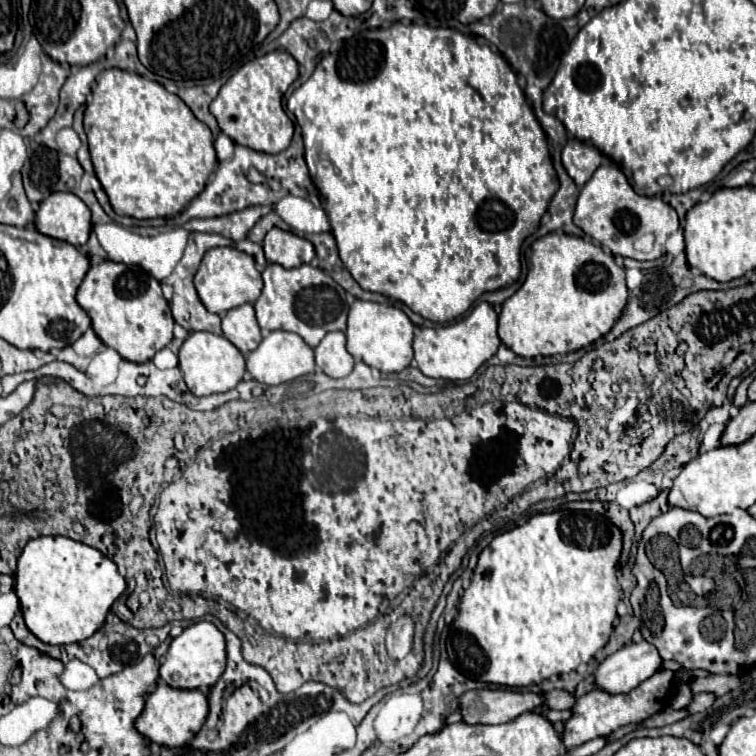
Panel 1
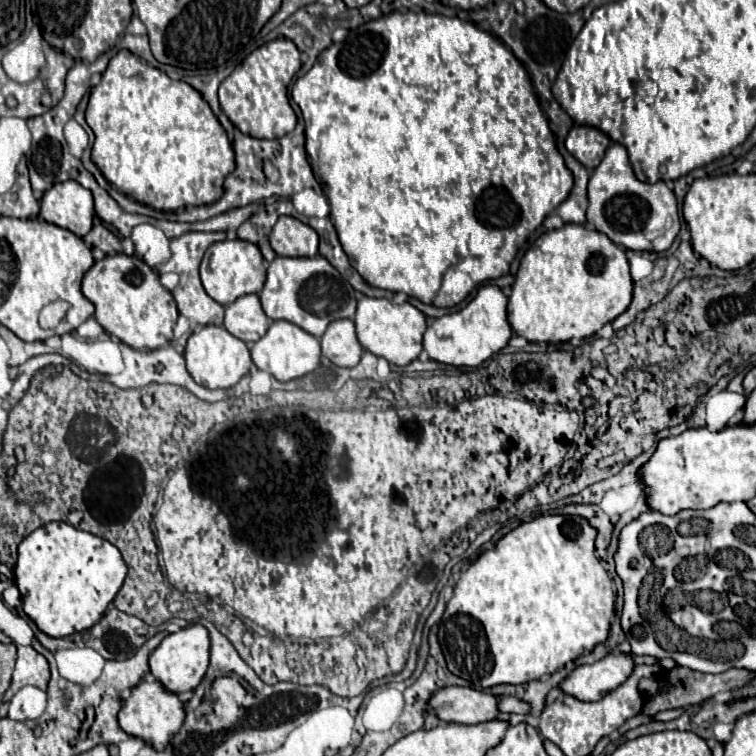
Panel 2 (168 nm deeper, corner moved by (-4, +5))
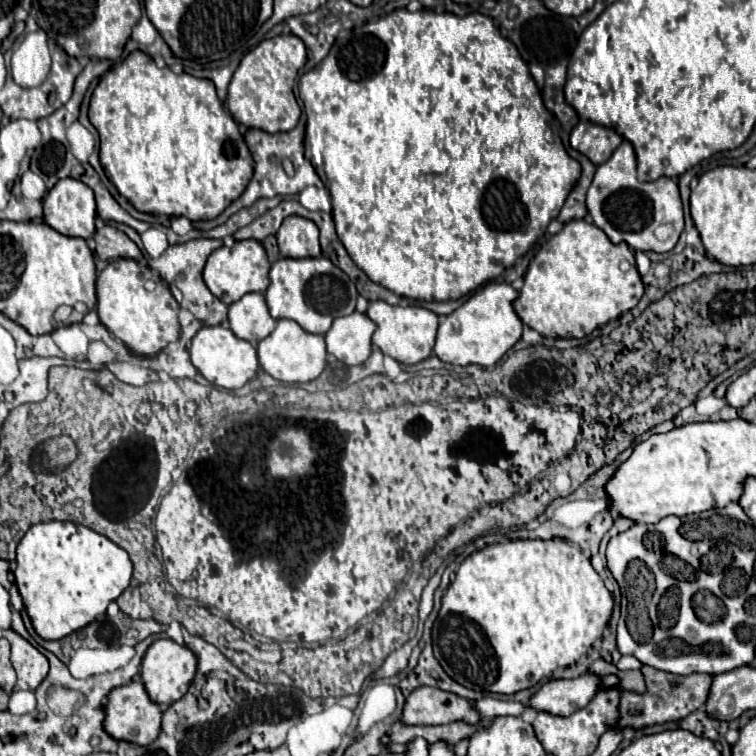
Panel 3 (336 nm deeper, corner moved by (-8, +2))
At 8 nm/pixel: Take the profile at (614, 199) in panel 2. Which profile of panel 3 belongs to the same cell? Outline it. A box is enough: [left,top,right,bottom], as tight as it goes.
[586,140,684,252]

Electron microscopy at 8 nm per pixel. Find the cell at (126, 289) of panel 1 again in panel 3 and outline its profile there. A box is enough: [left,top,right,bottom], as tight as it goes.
[96,258,180,356]

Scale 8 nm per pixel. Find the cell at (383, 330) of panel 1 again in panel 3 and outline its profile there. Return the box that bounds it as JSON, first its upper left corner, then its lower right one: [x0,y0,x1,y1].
[366,300,438,364]

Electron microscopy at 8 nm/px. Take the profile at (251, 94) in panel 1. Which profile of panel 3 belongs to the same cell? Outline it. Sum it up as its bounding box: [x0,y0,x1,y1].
[228,34,306,132]

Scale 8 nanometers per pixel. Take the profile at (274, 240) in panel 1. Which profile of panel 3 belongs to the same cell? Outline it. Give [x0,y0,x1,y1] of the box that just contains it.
[276,216,320,258]

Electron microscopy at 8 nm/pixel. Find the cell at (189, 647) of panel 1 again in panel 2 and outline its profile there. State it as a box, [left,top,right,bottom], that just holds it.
[150,625,210,693]

